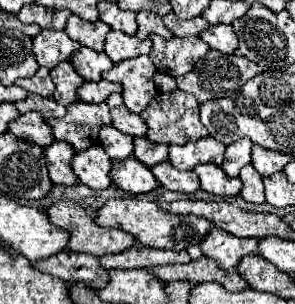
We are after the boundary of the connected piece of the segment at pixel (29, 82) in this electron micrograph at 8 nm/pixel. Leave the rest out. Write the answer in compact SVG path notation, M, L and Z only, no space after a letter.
M40 67L34 77L16 81L16 85L24 87L28 93L36 93L36 95L42 95L42 97L50 97L54 93L54 83L52 83L50 71L46 67Z

